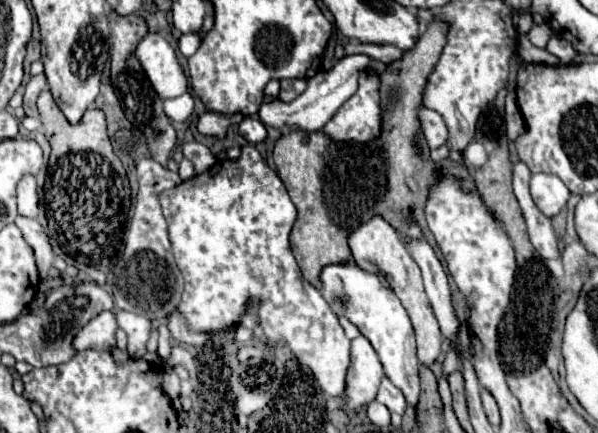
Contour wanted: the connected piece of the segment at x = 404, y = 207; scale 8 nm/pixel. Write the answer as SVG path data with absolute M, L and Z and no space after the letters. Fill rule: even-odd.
M431 21L413 49L403 53L399 61L387 65L379 75L383 133L371 143L339 143L331 141L323 131L291 131L281 135L273 147L277 173L285 183L291 201L297 207L297 221L291 231L291 251L299 263L303 277L321 287L319 271L329 263L345 263L349 259L347 237L359 223L381 215L397 231L409 223L417 223L425 239L433 245L435 237L425 223L423 205L427 193L437 179L437 169L429 157L429 145L417 121L423 87L439 61L445 47L447 23ZM413 81L415 81L415 117L413 117Z

